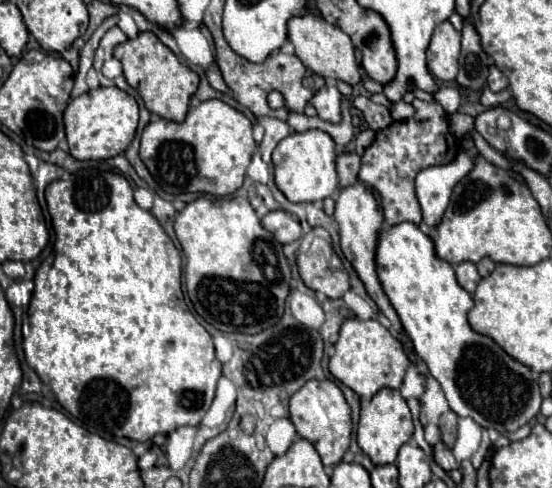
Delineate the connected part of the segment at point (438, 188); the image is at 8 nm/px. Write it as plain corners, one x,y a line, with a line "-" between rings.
461,151
449,165
427,167
417,175
417,199
423,209
423,223
433,231
443,219
453,187
473,169
473,157

